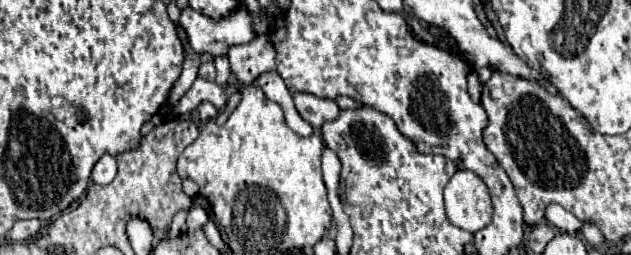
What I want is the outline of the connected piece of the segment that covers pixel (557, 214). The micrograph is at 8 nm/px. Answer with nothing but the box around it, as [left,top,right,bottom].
[545,204,583,234]

